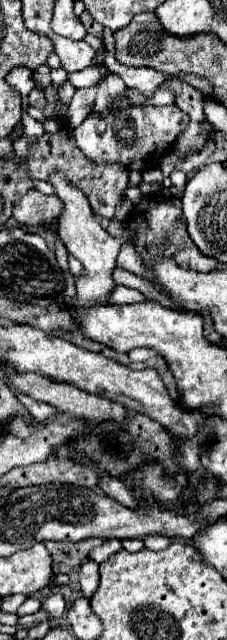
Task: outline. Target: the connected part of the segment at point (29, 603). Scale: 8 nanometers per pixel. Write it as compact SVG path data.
M28 597L28 599L20 605L20 609L16 611L16 615L22 617L22 615L28 615L28 613L36 613L38 609L40 609L40 601L38 601L36 597Z

